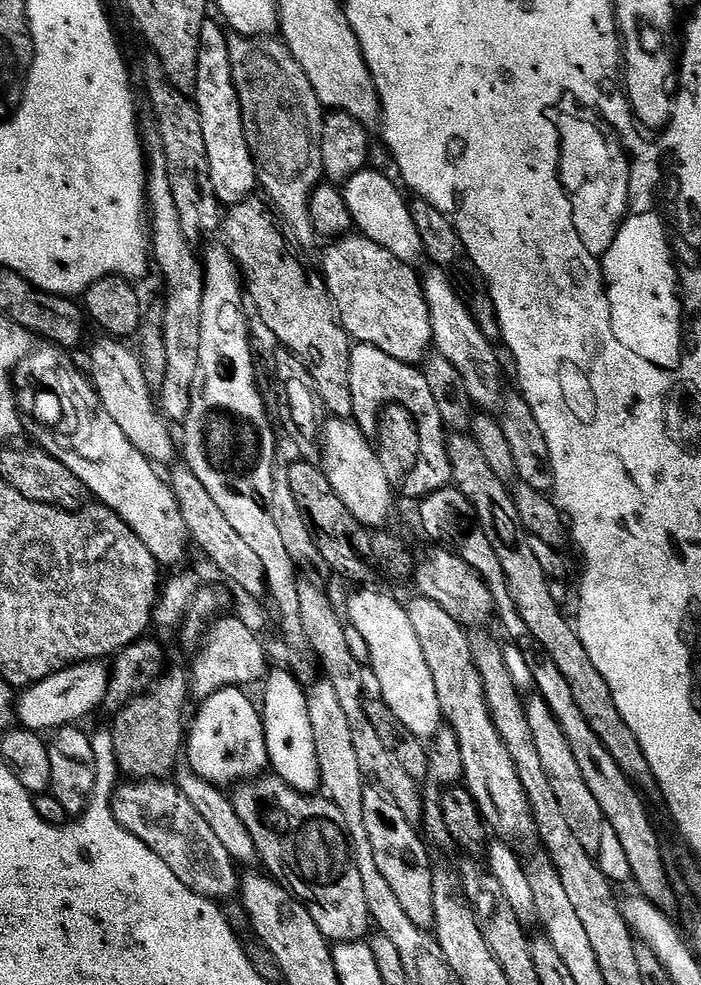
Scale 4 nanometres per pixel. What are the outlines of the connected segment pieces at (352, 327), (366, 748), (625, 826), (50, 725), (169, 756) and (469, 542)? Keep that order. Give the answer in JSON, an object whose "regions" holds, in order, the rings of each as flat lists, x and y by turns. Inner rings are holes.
{"regions":[[[362,234,341,236,329,244,332,245,325,250,319,271,349,337,361,344,378,346,392,358,419,365,433,343,432,318,417,269]],[[307,578,301,579,298,586,298,603,302,606,302,627,306,630,308,647,314,653,323,675,338,693,338,702,341,704,342,710,346,710,346,718,350,718,350,730,354,734,354,750,358,750,358,762,365,777,382,785,390,794,390,798,394,798,394,802,398,802,402,814,406,814,408,820,423,821,426,796,423,791,420,793,421,781,411,777,398,759,394,758,394,754,382,744,382,739,379,738,364,712,366,701,364,672,366,676,366,668,363,663,354,658,349,644,346,643,345,621,342,616,342,621,340,621,340,616,336,613,336,608,332,605,327,590]],[[544,658,541,661,540,668,536,666,532,669,534,688,540,691,537,693,550,706,554,718,558,718,562,734,566,734,566,742,570,742,570,750,574,750,578,770,582,770,582,778,586,778,586,786,590,789,590,794,594,794,602,810,605,824,612,826,614,833,618,834,622,844,619,855,627,871,632,871,632,876,640,887,637,888,639,895,645,896,663,912,671,913,677,907,677,897,667,877,666,866,662,862,662,836,656,833,656,828,652,825,652,816,640,797,643,796,641,789,637,788,630,778,626,778,626,774,622,774,622,766,614,762,610,750,602,744,590,722,586,722,582,710,578,710,578,702,574,702,574,694,570,694,570,685,566,683,566,678,562,678,562,674,551,660]],[[99,659,83,660,81,664,72,664,69,668,58,670,37,684,28,685,19,693,14,704,16,720,30,731,41,734,75,725,107,699,109,675,109,665]],[[172,668,156,677,144,691,133,696,123,708,115,713,116,721,110,724,114,734,114,754,116,755,117,769,125,777,138,780,154,780,164,776,177,767,176,758,181,757,182,749,186,744,186,720,184,724,184,707,190,701,190,676,187,671]],[[449,486,423,497,419,504,420,524,424,527,425,534,432,539,433,545,455,552,493,585,504,584,502,562,498,562,498,554,494,554,494,546,490,546,490,538,486,538,474,506,466,498,466,494,462,494,455,486]]]}

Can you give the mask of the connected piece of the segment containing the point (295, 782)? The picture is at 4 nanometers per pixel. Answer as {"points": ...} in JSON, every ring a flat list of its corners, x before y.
{"points":[[287,667,269,671,266,676,268,685,264,688,264,733,266,734,266,750,271,771,299,792,315,793,320,788,320,771,318,770,318,754,314,750,314,730,310,730,310,714,305,685,301,684]]}

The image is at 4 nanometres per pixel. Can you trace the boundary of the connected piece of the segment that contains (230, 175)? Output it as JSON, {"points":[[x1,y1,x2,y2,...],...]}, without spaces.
{"points":[[209,18,202,26,198,42,198,74,194,99,202,118,202,135,206,137,206,158,210,158,210,178,214,185,214,194,221,205,231,206,253,195,257,191,258,181,256,163,246,140,234,74,230,70,229,33,223,23,215,24,214,20]]}

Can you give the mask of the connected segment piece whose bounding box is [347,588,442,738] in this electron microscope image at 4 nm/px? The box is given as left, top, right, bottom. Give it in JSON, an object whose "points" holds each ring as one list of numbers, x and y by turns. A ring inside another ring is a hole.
{"points":[[364,588,349,598,348,616,347,619,362,634,369,647,370,672,376,675,380,683,378,696,414,735,421,738,435,736,442,726,438,693,407,607,384,592]]}

